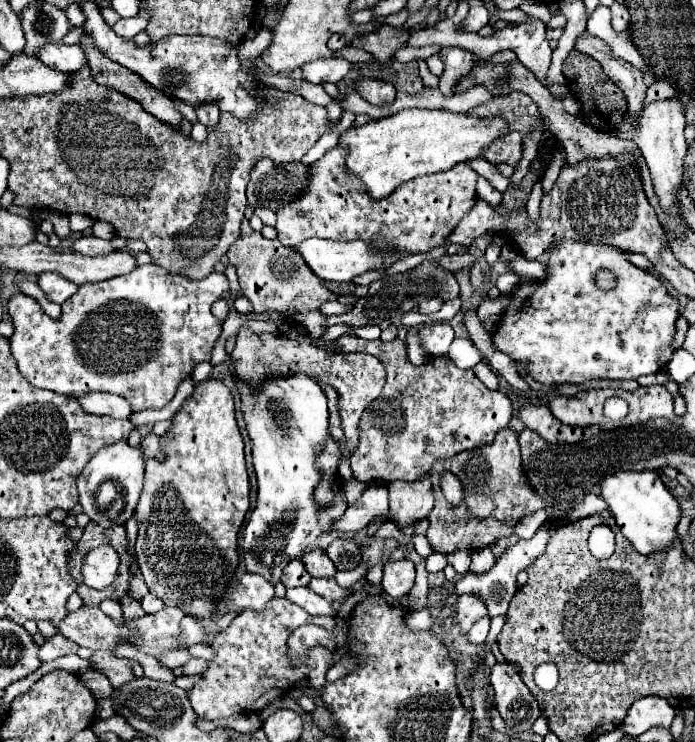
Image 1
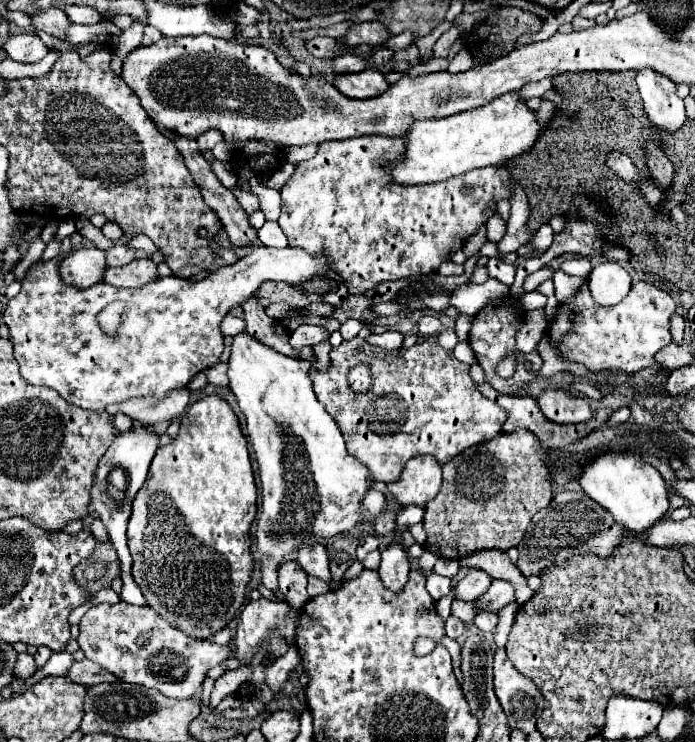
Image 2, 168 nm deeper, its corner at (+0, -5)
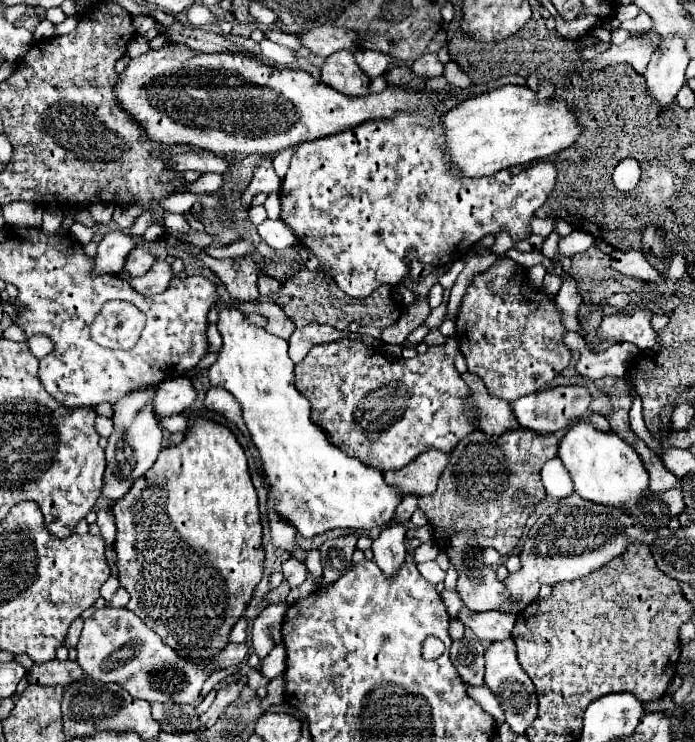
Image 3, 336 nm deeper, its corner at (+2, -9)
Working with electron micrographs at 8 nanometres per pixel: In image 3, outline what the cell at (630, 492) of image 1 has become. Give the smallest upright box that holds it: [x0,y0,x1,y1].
[558,421,648,509]

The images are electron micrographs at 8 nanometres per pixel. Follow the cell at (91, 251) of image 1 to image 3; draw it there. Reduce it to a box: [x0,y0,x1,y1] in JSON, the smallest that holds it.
[124,247,156,277]

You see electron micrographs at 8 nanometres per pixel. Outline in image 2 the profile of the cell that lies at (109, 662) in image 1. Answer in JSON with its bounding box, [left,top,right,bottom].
[68,659,116,685]

